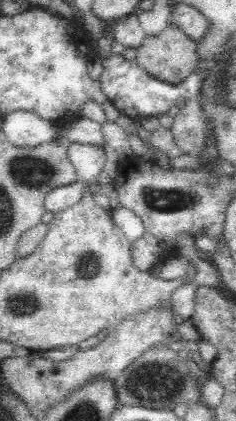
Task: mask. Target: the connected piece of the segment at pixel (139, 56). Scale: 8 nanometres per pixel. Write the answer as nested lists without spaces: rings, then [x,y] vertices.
[[[170,22],[160,34],[146,36],[137,48],[135,60],[151,77],[165,83],[179,84],[197,69],[199,59],[197,42],[189,38],[177,24]]]

